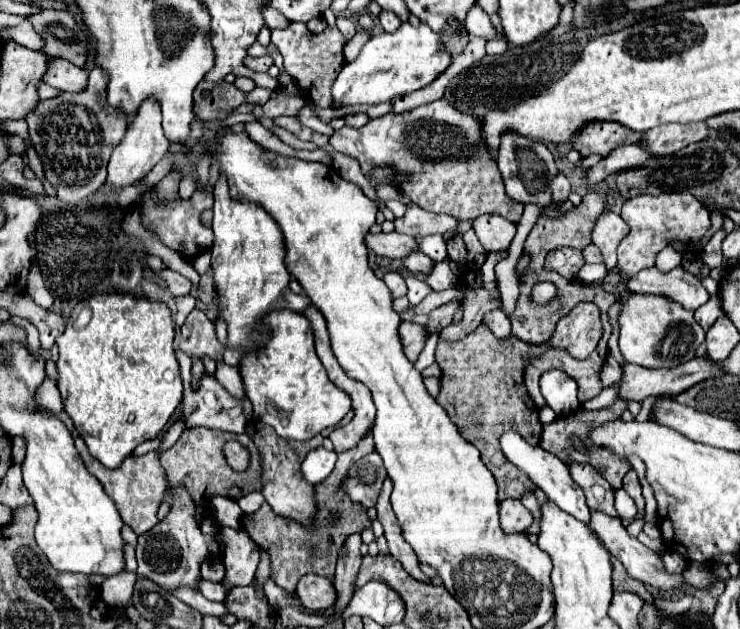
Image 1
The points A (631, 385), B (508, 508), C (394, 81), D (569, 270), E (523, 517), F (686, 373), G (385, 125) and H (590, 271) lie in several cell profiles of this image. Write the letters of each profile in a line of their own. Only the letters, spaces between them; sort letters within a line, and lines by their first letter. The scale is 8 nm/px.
A F
B E
C
D
G
H

